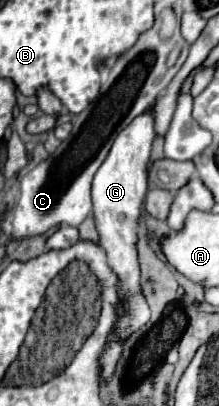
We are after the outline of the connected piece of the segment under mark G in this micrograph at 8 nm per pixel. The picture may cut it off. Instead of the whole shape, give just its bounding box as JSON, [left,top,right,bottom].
[93,107,155,379]

